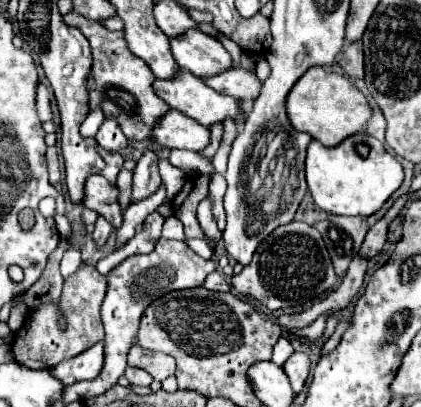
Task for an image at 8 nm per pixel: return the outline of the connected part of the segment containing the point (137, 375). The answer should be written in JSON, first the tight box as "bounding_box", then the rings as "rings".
{"bounding_box":[124,367,154,387],"rings":[[[128,367],[124,375],[126,375],[126,379],[130,381],[130,385],[144,385],[144,387],[150,387],[150,383],[154,381],[152,375],[148,375],[146,371],[136,369],[136,367]]]}

